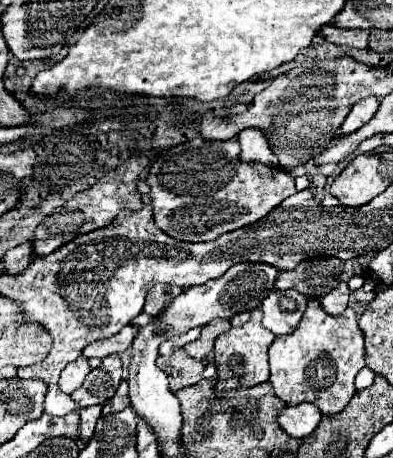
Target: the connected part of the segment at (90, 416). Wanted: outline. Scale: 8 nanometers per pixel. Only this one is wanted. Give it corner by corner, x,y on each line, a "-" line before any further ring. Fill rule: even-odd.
93,405
93,407
79,409
79,415
81,415
81,435
79,435
79,439
81,441
87,441
93,435
97,417
101,415
101,405

